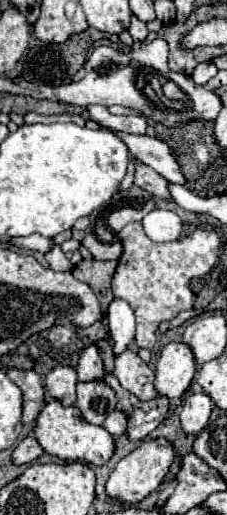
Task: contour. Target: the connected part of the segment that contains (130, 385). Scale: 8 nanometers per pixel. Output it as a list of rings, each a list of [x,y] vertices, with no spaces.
[[[125,350],[121,356],[117,356],[113,374],[121,382],[121,386],[135,394],[139,400],[157,398],[157,392],[153,388],[155,372],[135,352]]]

